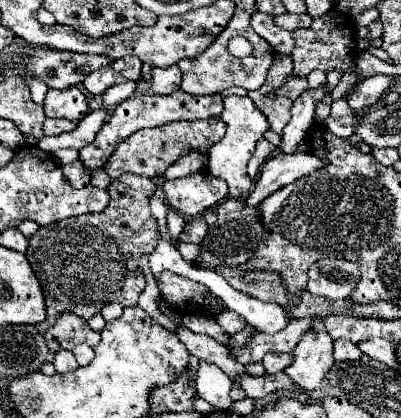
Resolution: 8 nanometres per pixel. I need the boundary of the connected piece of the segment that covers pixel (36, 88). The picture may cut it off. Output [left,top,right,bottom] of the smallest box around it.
[28,77,48,105]

